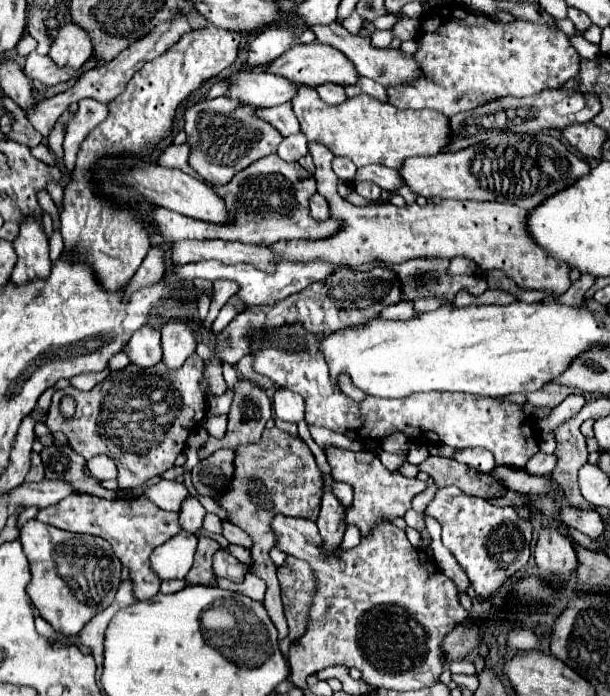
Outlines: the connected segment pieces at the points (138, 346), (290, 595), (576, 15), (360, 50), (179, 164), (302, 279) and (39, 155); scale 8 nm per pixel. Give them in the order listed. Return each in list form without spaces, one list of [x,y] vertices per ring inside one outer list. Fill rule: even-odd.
[[[151,326],[139,328],[131,336],[129,344],[125,346],[125,354],[131,358],[133,364],[137,364],[141,368],[147,368],[147,366],[153,366],[153,364],[161,362],[163,350],[161,350],[161,334],[159,334],[159,330],[151,328]]]
[[[287,556],[287,560],[277,568],[277,578],[289,624],[289,638],[297,640],[301,630],[305,630],[305,614],[309,612],[313,598],[313,570],[303,560]]]
[[[569,8],[569,12],[567,12],[567,18],[575,24],[575,30],[577,30],[577,36],[581,36],[591,24],[589,24],[589,20],[587,20],[587,16],[583,14],[583,12],[577,12],[575,8]]]
[[[333,22],[333,24],[317,24],[317,26],[311,26],[317,42],[321,44],[329,44],[337,50],[341,50],[357,68],[359,76],[365,76],[365,78],[371,78],[375,82],[379,82],[381,86],[389,88],[389,86],[401,86],[401,84],[409,84],[417,78],[423,76],[419,64],[415,62],[415,58],[411,54],[403,54],[401,50],[393,50],[393,48],[375,48],[371,44],[371,38],[369,36],[355,36],[355,34],[349,34],[343,24],[339,22]]]
[[[171,144],[159,158],[159,164],[163,166],[173,166],[173,168],[179,168],[186,174],[189,174],[196,178],[197,173],[191,166],[189,166],[189,144],[183,144],[183,146],[175,146]]]
[[[209,260],[209,262],[195,262],[195,264],[185,264],[185,266],[177,266],[175,272],[179,276],[179,280],[183,284],[193,282],[195,278],[205,278],[205,280],[217,280],[217,278],[229,278],[239,282],[241,290],[239,290],[239,298],[247,304],[275,304],[277,300],[293,294],[293,292],[301,292],[303,288],[307,288],[313,282],[325,280],[331,274],[335,274],[337,270],[345,268],[343,264],[329,264],[329,262],[321,262],[321,260],[309,260],[309,262],[299,262],[299,260],[277,260],[277,268],[273,274],[267,274],[263,270],[259,270],[253,264],[221,264],[217,260]]]
[[[39,144],[39,146],[31,148],[31,154],[33,154],[37,160],[41,160],[41,162],[45,162],[45,164],[49,164],[49,166],[55,166],[55,158],[53,158],[51,150],[49,150],[45,144]]]

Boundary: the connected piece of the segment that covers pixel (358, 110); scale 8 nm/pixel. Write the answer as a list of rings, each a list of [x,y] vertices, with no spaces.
[[[299,86],[291,104],[309,142],[327,146],[335,156],[351,158],[357,168],[367,164],[401,168],[411,156],[439,154],[451,144],[449,118],[435,110],[397,110],[393,104],[379,102],[367,94],[349,98],[339,106],[329,106],[309,86]]]

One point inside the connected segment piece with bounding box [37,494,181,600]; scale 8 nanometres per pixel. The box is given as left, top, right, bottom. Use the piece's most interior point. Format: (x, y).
(134, 527)

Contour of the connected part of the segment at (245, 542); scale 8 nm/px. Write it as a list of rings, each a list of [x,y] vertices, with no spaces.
[[[223,522],[223,536],[229,540],[229,544],[237,544],[237,546],[243,546],[243,548],[251,548],[253,546],[253,540],[247,532],[243,532],[239,526],[235,524],[229,524],[229,522]]]

